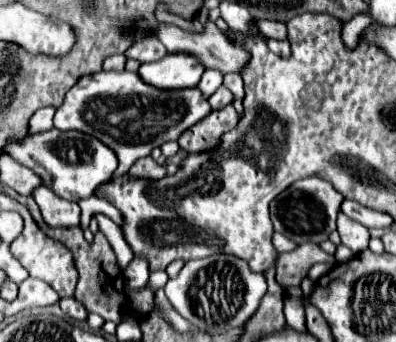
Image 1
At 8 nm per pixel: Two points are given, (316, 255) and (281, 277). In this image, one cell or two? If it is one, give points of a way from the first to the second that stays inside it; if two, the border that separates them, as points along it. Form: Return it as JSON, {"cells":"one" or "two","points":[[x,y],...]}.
{"cells":"one","points":[[299,268]]}

